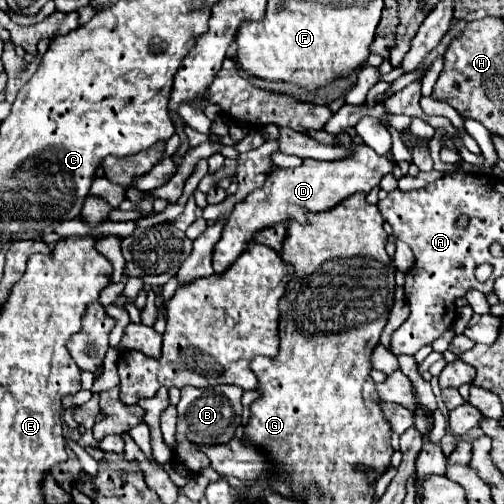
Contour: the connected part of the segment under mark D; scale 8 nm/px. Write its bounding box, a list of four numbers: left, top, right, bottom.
[213,135,397,275]

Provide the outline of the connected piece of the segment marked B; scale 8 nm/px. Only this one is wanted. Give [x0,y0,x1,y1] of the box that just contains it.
[175,385,243,473]

